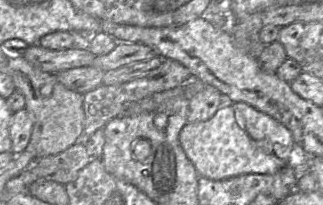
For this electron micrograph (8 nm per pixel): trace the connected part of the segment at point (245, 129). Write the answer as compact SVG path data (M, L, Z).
M224 100L213 117L187 123L179 142L201 177L219 181L244 174L274 174L290 164L292 133L271 116L244 102Z

